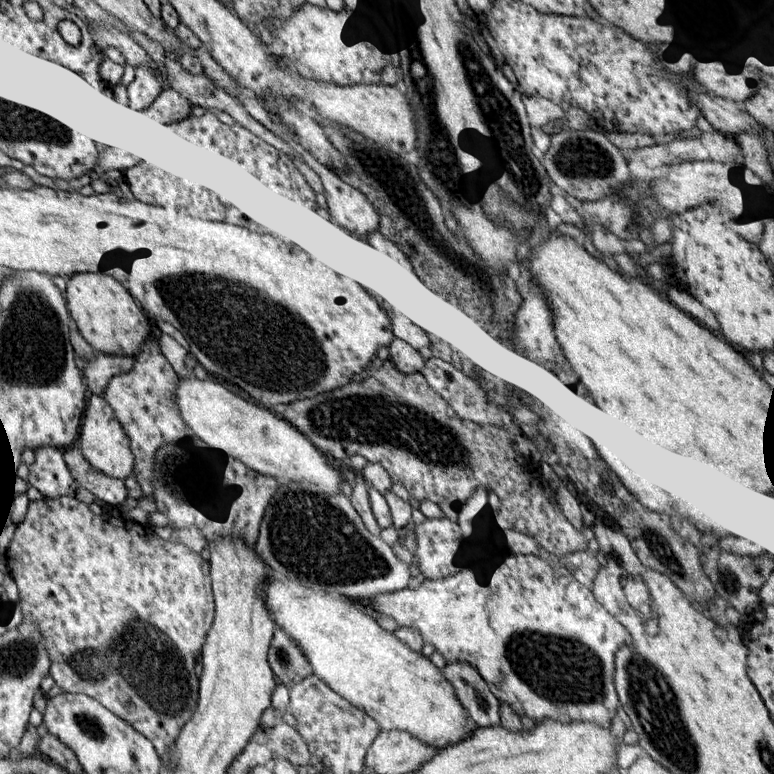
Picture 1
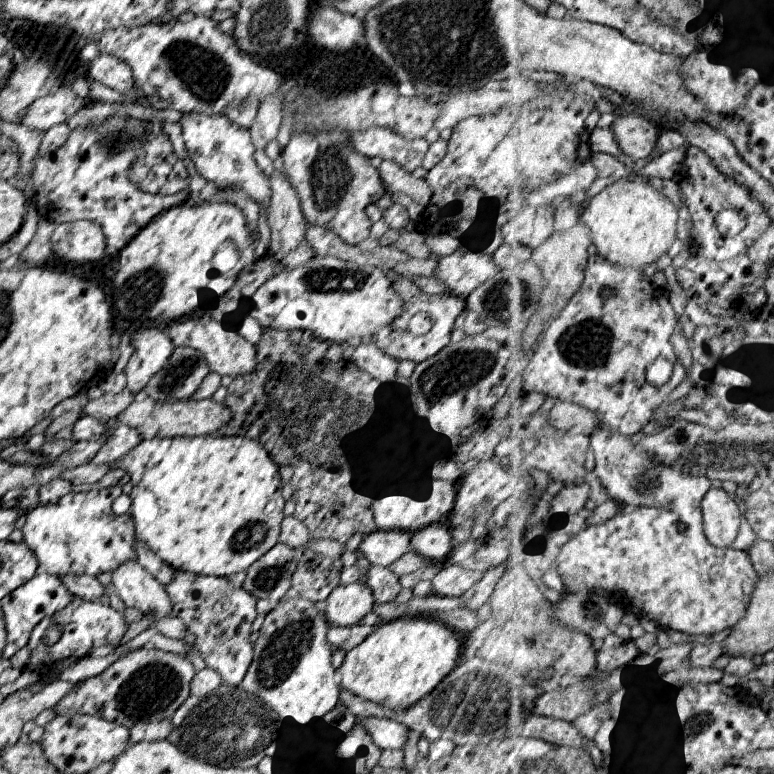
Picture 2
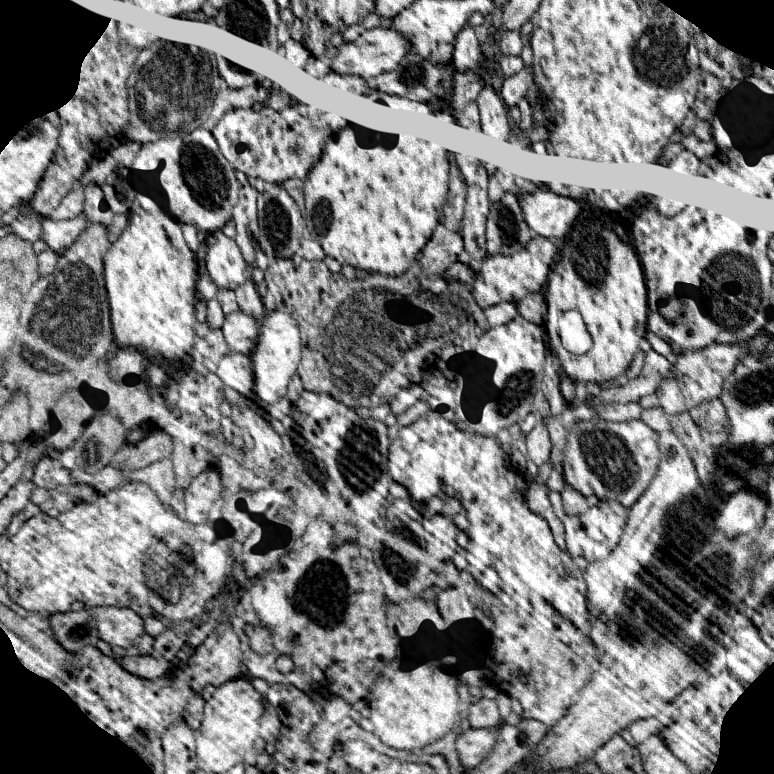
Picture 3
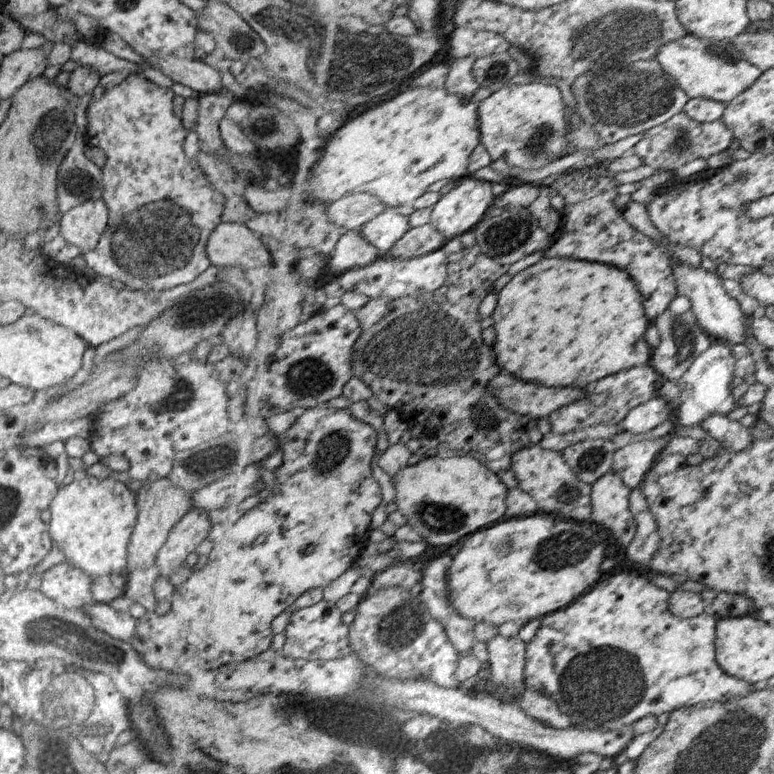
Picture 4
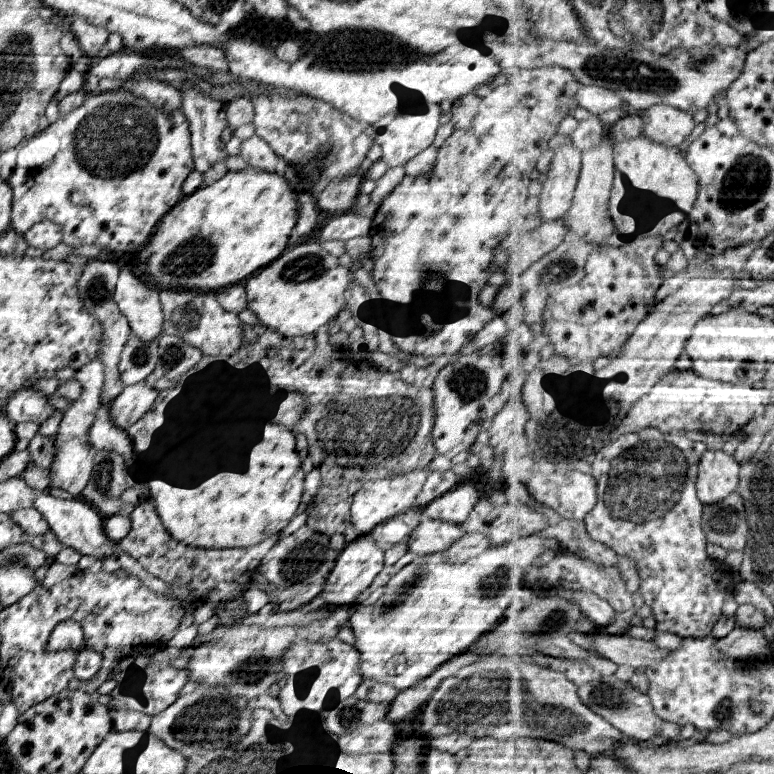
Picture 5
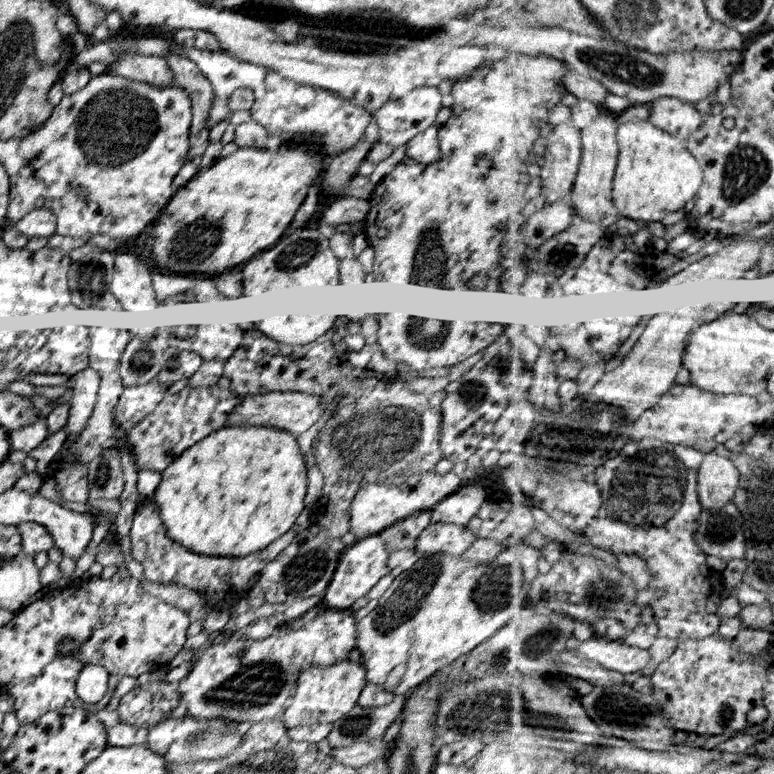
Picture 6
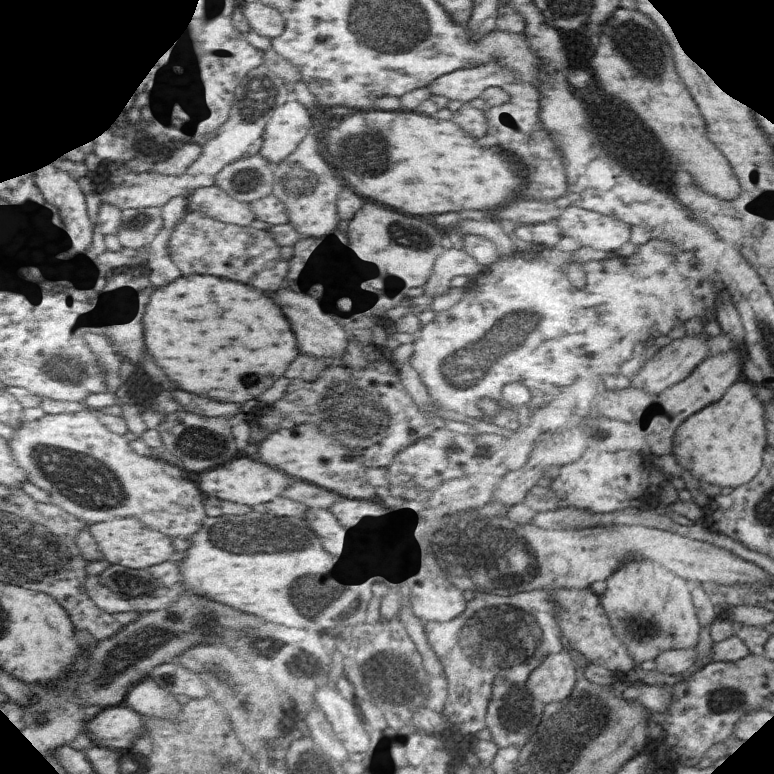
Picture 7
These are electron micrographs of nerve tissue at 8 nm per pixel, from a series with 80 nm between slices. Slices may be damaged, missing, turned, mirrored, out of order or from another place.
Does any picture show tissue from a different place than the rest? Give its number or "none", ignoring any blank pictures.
1

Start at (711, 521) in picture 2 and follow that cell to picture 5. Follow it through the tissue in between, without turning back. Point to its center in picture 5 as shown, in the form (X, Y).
(719, 475)

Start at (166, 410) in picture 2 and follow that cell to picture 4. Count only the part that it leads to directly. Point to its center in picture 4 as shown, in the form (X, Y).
(537, 400)

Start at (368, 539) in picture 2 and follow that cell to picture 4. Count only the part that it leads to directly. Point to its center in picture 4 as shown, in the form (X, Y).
(384, 231)

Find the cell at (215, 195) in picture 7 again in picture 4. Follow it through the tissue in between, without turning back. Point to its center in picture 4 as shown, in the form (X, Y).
(646, 417)

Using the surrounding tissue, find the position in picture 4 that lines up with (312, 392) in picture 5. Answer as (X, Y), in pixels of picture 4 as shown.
(461, 398)

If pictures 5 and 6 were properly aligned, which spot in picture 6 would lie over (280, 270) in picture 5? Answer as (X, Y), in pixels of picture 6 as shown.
(279, 257)

